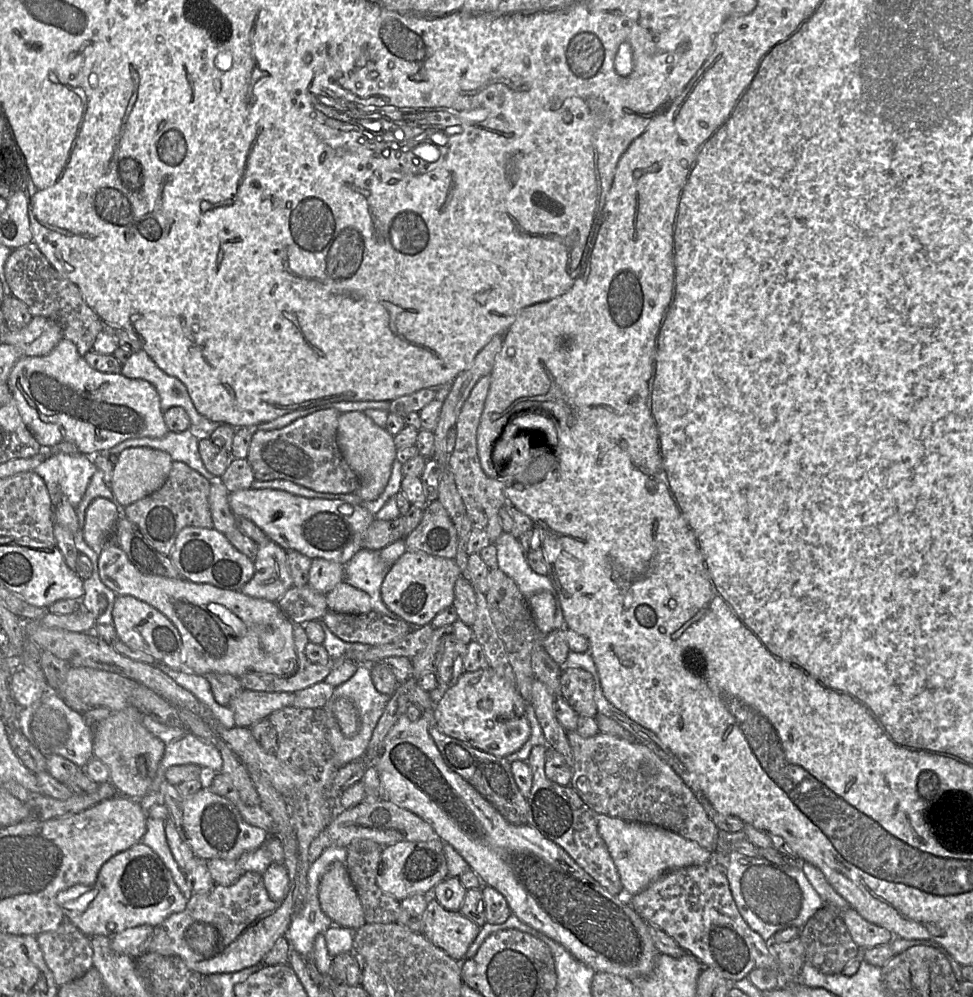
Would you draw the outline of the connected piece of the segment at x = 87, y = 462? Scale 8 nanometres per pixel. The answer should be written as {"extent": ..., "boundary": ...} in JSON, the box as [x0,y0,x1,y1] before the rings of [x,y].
{"extent":[34,453,96,509],"boundary":[[[82,453],[54,454],[34,470],[44,480],[54,508],[57,498],[65,496],[74,509],[81,502],[96,471],[93,458]]]}

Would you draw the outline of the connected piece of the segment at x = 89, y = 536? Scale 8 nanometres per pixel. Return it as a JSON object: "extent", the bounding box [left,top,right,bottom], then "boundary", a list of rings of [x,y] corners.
{"extent":[83,497,121,552],"boundary":[[[102,497],[94,499],[89,505],[85,516],[83,537],[94,551],[100,552],[109,543],[121,517],[121,509],[117,503]]]}

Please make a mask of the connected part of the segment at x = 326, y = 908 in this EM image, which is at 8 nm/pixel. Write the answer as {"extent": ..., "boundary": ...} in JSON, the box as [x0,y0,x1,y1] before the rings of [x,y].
{"extent":[318,862,366,930],"boundary":[[[334,862],[327,868],[319,883],[318,899],[321,910],[333,924],[353,930],[366,924],[346,863]]]}

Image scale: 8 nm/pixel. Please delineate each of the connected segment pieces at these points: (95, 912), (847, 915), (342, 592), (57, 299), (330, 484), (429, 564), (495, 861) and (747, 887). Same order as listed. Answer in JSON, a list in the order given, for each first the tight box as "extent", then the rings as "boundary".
[{"extent":[57,842,187,938],"boundary":[[[142,842],[104,863],[93,887],[75,885],[57,895],[57,904],[66,919],[89,938],[97,935],[111,937],[143,925],[156,928],[170,915],[183,911],[187,900],[161,858]]]},{"extent":[840,908,895,950],"boundary":[[[852,908],[840,910],[840,917],[861,950],[889,944],[895,938],[892,932],[868,922]]]},{"extent":[326,581,372,614],"boundary":[[[345,581],[337,584],[326,595],[328,609],[344,614],[363,614],[372,611],[369,595]]]},{"extent":[4,241,104,356],"boundary":[[[33,241],[12,250],[4,272],[8,293],[22,301],[33,317],[43,316],[56,322],[64,338],[75,344],[81,356],[92,350],[97,335],[104,329],[104,322],[88,306],[80,289],[49,263]]]},{"extent":[246,408,360,493],"boundary":[[[335,408],[319,409],[280,429],[255,429],[246,457],[255,479],[287,480],[323,493],[354,493],[360,485],[360,480],[343,458],[337,443],[340,414]]]},{"extent":[381,550,461,627],"boundary":[[[419,550],[406,552],[389,567],[381,585],[381,597],[389,610],[411,626],[423,627],[445,608],[453,605],[454,586],[461,570],[454,559]]]},{"extent":[375,713,660,980],"boundary":[[[403,713],[384,740],[383,753],[375,763],[382,798],[409,810],[426,821],[437,837],[451,845],[484,885],[496,889],[522,922],[563,946],[575,959],[596,973],[606,972],[629,980],[644,977],[654,969],[660,954],[644,921],[621,896],[609,893],[586,873],[560,846],[531,826],[509,823],[480,793],[444,763],[428,731],[427,719],[411,721]]]},{"extent":[726,851,824,944],"boundary":[[[733,851],[729,854],[726,876],[738,911],[748,926],[769,944],[773,935],[789,927],[801,929],[824,906],[824,902],[803,873],[800,862],[776,864],[764,858],[746,856]]]}]

